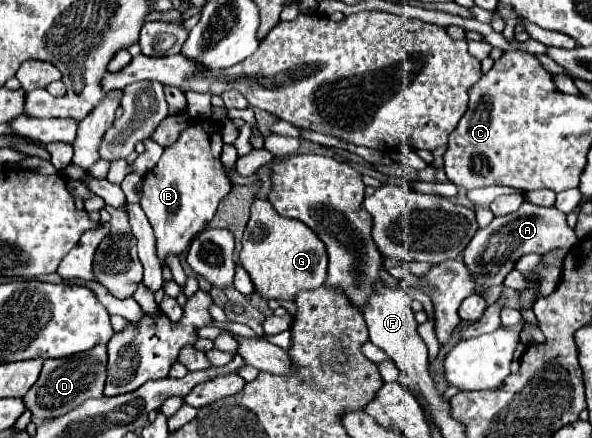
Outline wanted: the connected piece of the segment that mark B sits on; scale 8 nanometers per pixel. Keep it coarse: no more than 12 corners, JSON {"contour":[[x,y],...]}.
{"contour":[[197,121],[145,175],[157,259],[207,229],[231,183]]}

